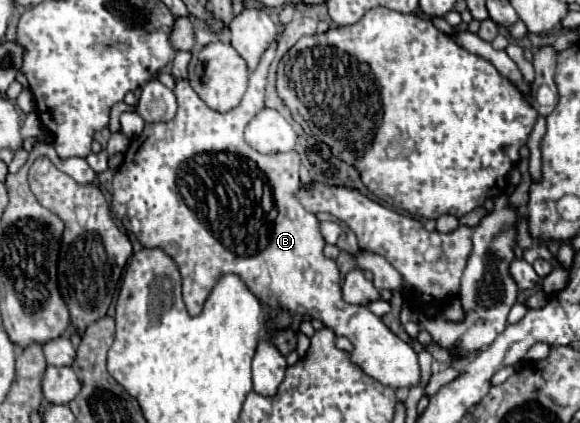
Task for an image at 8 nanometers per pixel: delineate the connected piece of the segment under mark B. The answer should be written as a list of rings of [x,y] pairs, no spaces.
[[[274,43],[262,57],[260,67],[250,75],[250,87],[242,105],[226,113],[210,109],[188,81],[176,81],[174,95],[178,99],[178,113],[166,123],[148,123],[142,135],[130,141],[124,163],[118,167],[112,181],[112,209],[126,231],[134,233],[144,247],[160,247],[176,261],[184,281],[184,303],[192,315],[202,311],[202,303],[222,273],[238,273],[260,303],[270,305],[272,309],[284,307],[290,313],[304,313],[312,319],[320,319],[338,337],[344,335],[352,341],[352,361],[360,365],[364,373],[392,389],[410,389],[418,385],[422,377],[418,353],[412,345],[396,337],[380,317],[368,311],[368,307],[350,305],[342,299],[340,271],[336,263],[322,253],[324,239],[318,229],[318,219],[314,213],[308,213],[296,197],[300,189],[300,155],[296,151],[260,155],[242,137],[246,123],[262,109],[266,71],[272,57]]]

